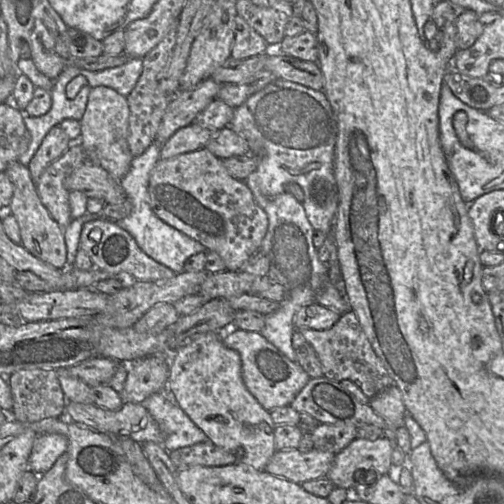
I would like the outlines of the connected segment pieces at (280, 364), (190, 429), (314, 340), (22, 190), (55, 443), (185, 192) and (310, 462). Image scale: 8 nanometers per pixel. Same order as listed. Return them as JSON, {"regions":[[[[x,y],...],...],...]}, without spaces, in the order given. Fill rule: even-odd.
{"regions":[[[[232,327],[220,336],[226,347],[239,353],[244,384],[268,412],[276,407],[289,406],[310,380],[310,376],[297,362],[290,360],[260,332]]],[[[159,391],[141,403],[158,423],[164,435],[162,447],[172,452],[208,439],[206,434],[191,420],[188,414]]],[[[352,309],[341,314],[339,320],[329,329],[302,327],[298,330],[316,351],[325,377],[339,382],[344,379],[353,381],[369,400],[394,385],[394,380],[373,350]]],[[[19,161],[11,162],[5,170],[13,184],[14,192],[11,203],[7,209],[17,220],[20,233],[21,245],[38,259],[58,269],[68,266],[67,247],[65,243],[64,228],[62,228],[49,214],[43,205],[36,189],[35,181],[32,179],[28,167]]],[[[62,434],[38,435],[33,443],[28,468],[37,475],[46,473],[67,448],[68,439]]],[[[206,148],[170,159],[159,159],[149,177],[148,196],[151,209],[161,220],[200,242],[208,251],[219,254],[226,269],[230,271],[238,271],[254,253],[259,251],[268,230],[268,216],[256,202],[247,184],[233,178],[227,172],[223,160]]],[[[298,448],[276,450],[265,470],[275,476],[302,484],[305,481],[327,476],[335,454],[313,448],[302,452]]]]}

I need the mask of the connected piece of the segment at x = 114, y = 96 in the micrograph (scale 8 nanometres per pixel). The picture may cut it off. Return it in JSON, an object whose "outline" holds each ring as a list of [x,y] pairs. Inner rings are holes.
{"outline":[[[106,86],[93,88],[88,96],[82,119],[78,143],[83,147],[88,163],[95,163],[105,169],[116,181],[128,173],[133,155],[127,142],[130,109],[126,97]]]}

